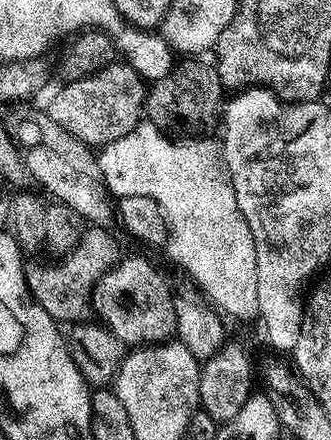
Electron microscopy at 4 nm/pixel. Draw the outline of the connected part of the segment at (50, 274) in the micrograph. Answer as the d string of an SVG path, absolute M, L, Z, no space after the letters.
M110 232L104 233L102 240L87 235L78 243L76 252L74 255L80 254L82 257L74 256L63 264L37 264L30 259L24 264L28 290L34 295L36 302L40 302L40 306L44 306L44 310L48 310L48 314L59 322L78 322L83 319L82 311L87 311L92 285L120 258L118 244Z

